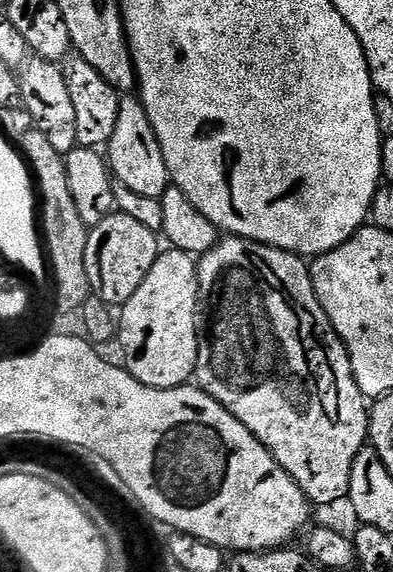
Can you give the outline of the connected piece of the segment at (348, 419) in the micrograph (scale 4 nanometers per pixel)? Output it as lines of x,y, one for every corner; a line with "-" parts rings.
228,236
214,245
206,255
199,257
196,273
200,283
200,306
195,383
203,388
208,396
213,396
235,420
242,422
242,426
246,426
246,430
250,430
250,434
254,434
254,438
262,442
262,446
266,446
268,453
282,466
282,470
286,470
286,474
290,474
290,478
294,478
296,485
313,505
335,502
347,496
354,458
358,458
368,440
370,408
366,398
358,390
358,382
354,382
346,346
338,338
330,318
326,318
326,310
322,310
318,294
314,294
314,282
309,265
294,252
284,252
280,248
272,248
269,244
260,244
256,240
243,240
241,236

